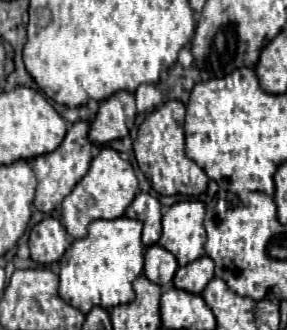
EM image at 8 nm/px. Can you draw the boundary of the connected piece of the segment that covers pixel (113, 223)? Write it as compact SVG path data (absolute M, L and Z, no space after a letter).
M129 217L97 219L89 223L89 233L83 239L75 239L61 259L61 283L59 295L69 305L83 313L93 307L117 307L135 299L133 281L143 273L143 251L141 221Z

